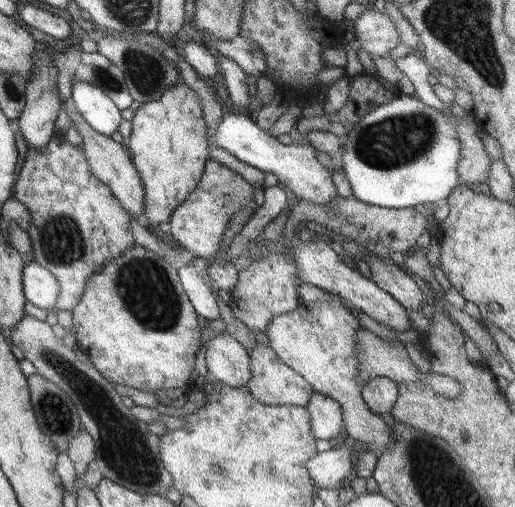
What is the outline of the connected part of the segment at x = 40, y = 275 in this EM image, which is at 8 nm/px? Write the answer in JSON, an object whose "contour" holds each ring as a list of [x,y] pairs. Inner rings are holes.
{"contour":[[[26,260],[22,268],[22,291],[25,301],[38,309],[49,311],[54,310],[60,287],[50,271],[34,261]]]}

